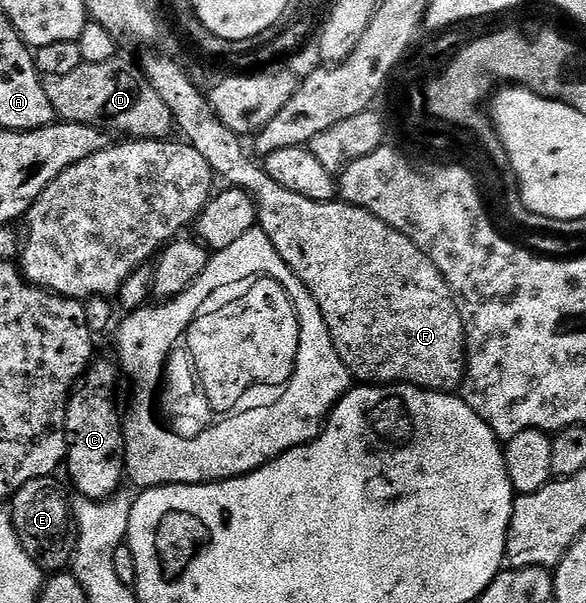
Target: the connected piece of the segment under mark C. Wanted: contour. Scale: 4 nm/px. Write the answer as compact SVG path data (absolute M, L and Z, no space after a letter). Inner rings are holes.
M111 359L100 360L88 365L88 371L80 377L80 381L72 387L72 394L68 397L68 414L66 416L65 432L68 434L68 455L66 457L66 469L68 468L68 476L72 479L72 484L77 488L79 495L85 500L107 500L110 496L115 496L117 492L121 491L122 485L126 480L126 465L124 463L124 420L122 419L122 412L116 409L116 372L118 376L118 368Z

